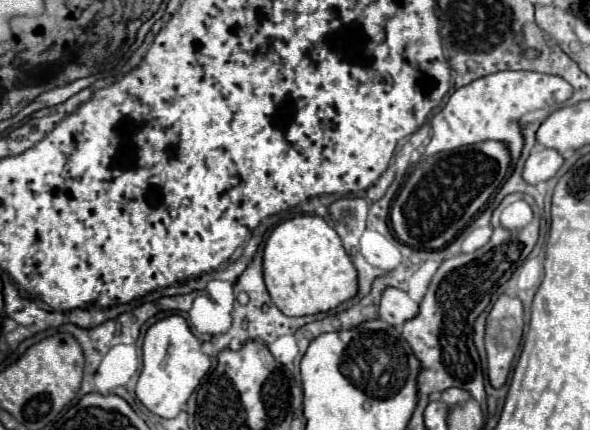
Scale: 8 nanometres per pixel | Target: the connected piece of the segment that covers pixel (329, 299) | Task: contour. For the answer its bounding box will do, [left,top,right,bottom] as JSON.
[263,216,357,316]

